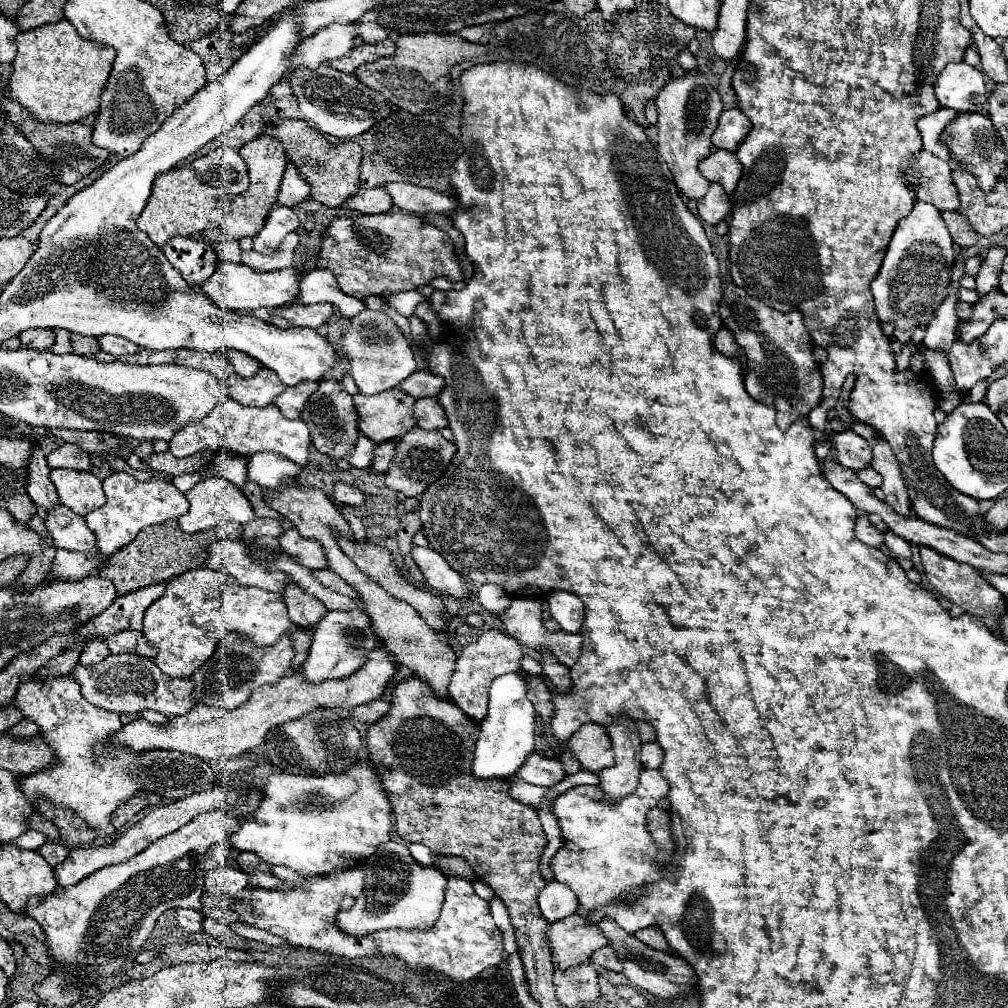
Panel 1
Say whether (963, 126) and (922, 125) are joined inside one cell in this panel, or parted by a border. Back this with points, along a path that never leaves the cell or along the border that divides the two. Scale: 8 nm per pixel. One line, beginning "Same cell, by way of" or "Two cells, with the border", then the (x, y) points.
Two cells, with the border (950, 160), (948, 148), (947, 146), (945, 146), (945, 144), (941, 142), (940, 137), (943, 133), (943, 130), (953, 120), (957, 119), (958, 114)

